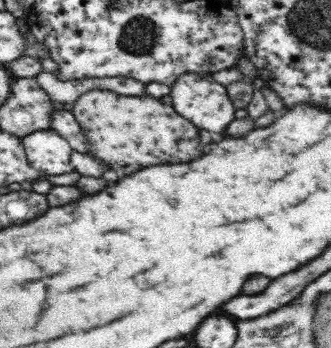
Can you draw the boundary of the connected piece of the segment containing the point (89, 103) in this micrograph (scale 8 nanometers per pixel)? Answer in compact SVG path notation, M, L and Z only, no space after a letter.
M90 90L76 98L71 112L94 151L92 155L124 175L160 163L188 163L203 154L199 127L176 115L170 105L162 105L158 99L124 97L112 90Z

